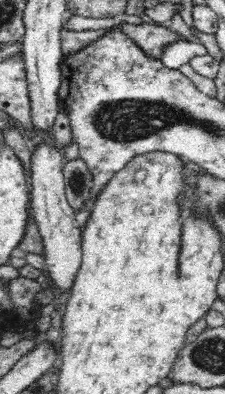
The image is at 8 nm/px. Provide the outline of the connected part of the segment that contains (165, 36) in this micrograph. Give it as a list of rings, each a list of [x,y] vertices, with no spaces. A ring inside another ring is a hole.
[[[145,22],[135,25],[122,23],[121,31],[127,33],[139,48],[143,49],[152,60],[161,60],[163,46],[173,44],[177,39],[184,39],[177,31],[170,30],[166,24],[151,25]]]

